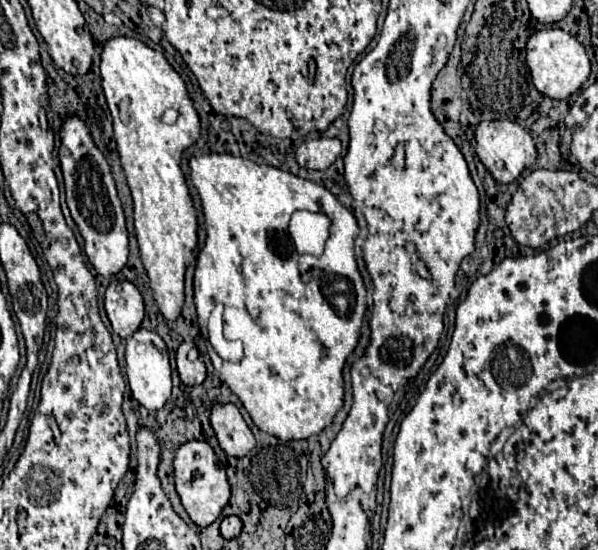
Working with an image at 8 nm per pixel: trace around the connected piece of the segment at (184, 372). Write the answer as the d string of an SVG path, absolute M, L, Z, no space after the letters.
M192 341L182 343L176 353L178 373L184 385L200 385L206 379L206 365Z

